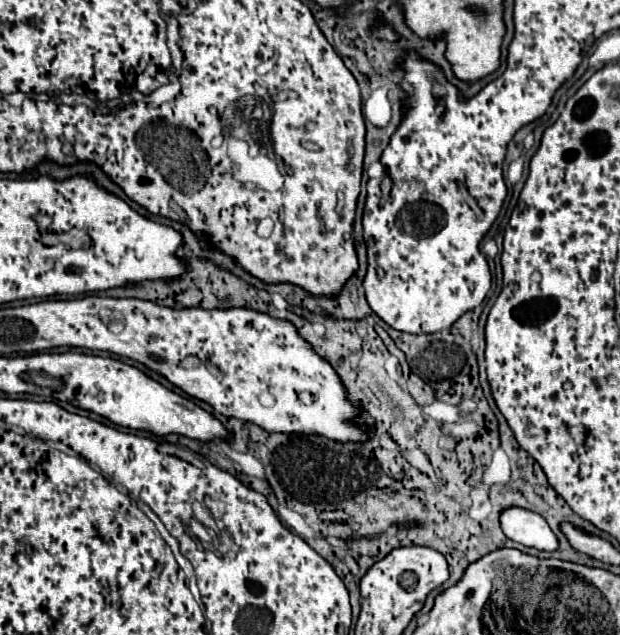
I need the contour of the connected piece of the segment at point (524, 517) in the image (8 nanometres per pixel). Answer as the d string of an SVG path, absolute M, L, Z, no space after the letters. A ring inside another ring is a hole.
M507 508L501 514L501 528L507 538L535 550L555 552L559 548L559 540L555 532L549 528L543 516L525 510L525 508Z

